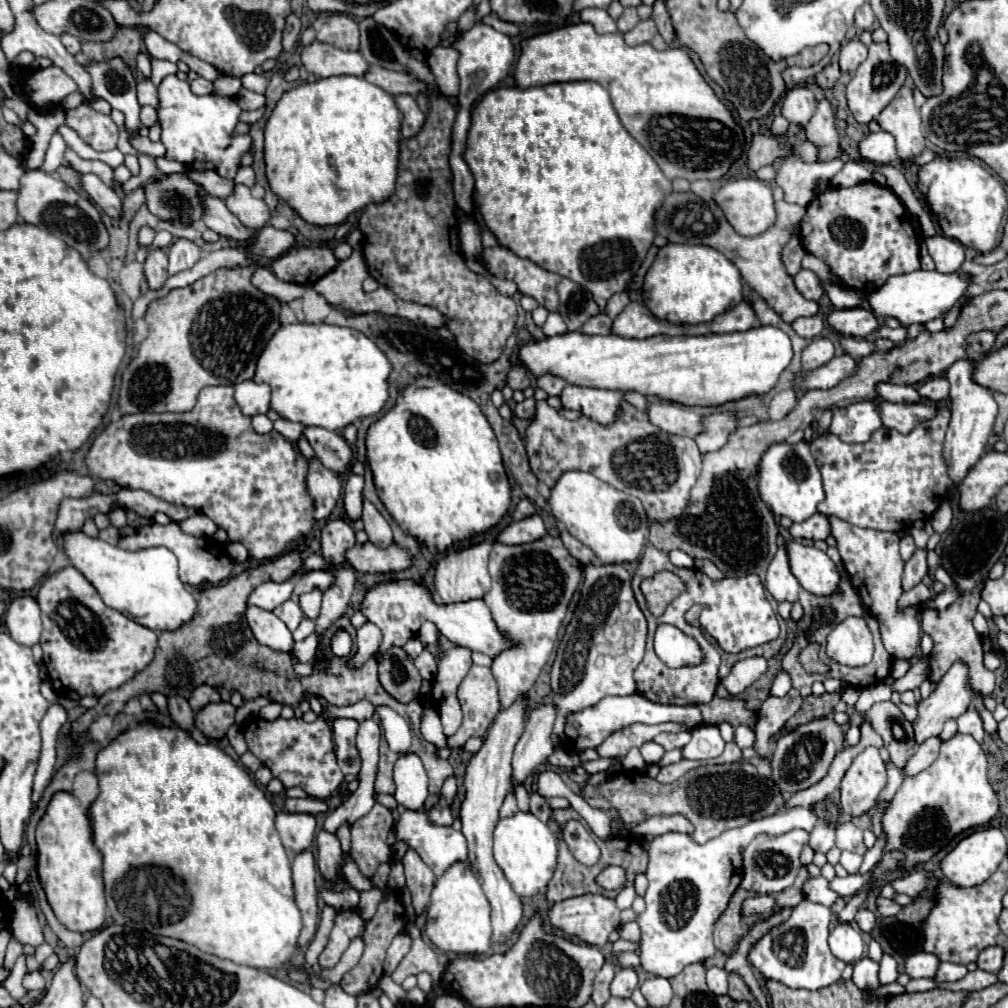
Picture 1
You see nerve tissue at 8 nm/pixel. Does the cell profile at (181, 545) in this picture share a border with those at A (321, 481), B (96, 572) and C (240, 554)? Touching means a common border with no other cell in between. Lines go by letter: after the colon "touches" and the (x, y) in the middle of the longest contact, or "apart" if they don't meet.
A: apart
B: touches (165, 548)
C: touches (229, 556)

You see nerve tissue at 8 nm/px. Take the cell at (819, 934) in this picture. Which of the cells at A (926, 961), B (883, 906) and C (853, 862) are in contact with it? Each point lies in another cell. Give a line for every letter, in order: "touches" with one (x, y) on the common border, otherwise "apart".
A: apart
B: apart
C: apart

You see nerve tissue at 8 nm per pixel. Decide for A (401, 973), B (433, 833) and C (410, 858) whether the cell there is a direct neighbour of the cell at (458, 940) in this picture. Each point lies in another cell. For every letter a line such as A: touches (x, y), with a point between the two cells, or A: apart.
A: touches (430, 942)
B: touches (451, 864)
C: touches (430, 893)

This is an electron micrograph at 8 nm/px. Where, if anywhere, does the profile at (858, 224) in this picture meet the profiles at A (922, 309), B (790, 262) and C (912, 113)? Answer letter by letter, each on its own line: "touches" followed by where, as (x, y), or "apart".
A: touches (892, 276)
B: touches (802, 243)
C: apart

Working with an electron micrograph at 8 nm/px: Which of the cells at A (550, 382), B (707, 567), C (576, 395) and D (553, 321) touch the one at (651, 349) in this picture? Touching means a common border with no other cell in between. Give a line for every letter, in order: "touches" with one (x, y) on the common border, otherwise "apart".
A: touches (552, 374)
B: apart
C: touches (595, 387)
D: touches (557, 334)

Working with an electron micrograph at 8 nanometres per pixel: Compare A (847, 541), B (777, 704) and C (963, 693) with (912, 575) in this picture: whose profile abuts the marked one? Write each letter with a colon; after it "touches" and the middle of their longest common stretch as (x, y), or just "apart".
A: touches (901, 578)
B: apart
C: apart

